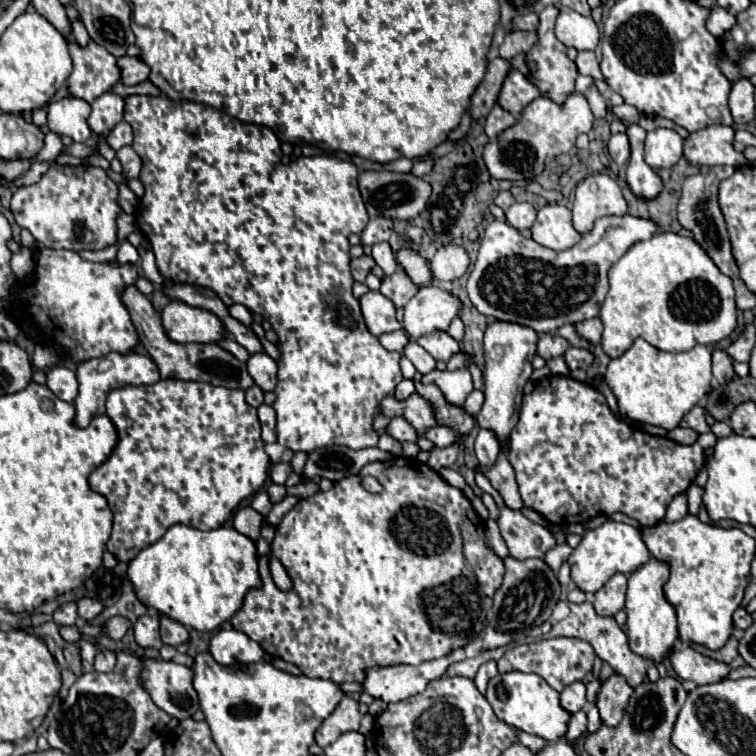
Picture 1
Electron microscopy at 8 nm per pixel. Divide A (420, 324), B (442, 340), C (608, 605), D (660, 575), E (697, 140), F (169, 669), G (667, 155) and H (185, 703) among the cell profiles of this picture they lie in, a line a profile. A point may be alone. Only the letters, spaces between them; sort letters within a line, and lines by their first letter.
A
B
C
D
E
F H
G

